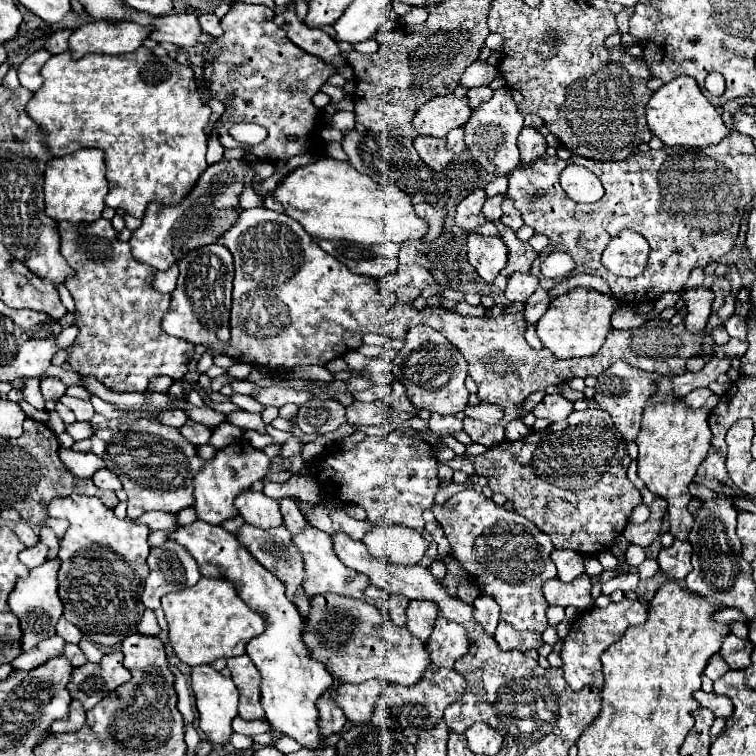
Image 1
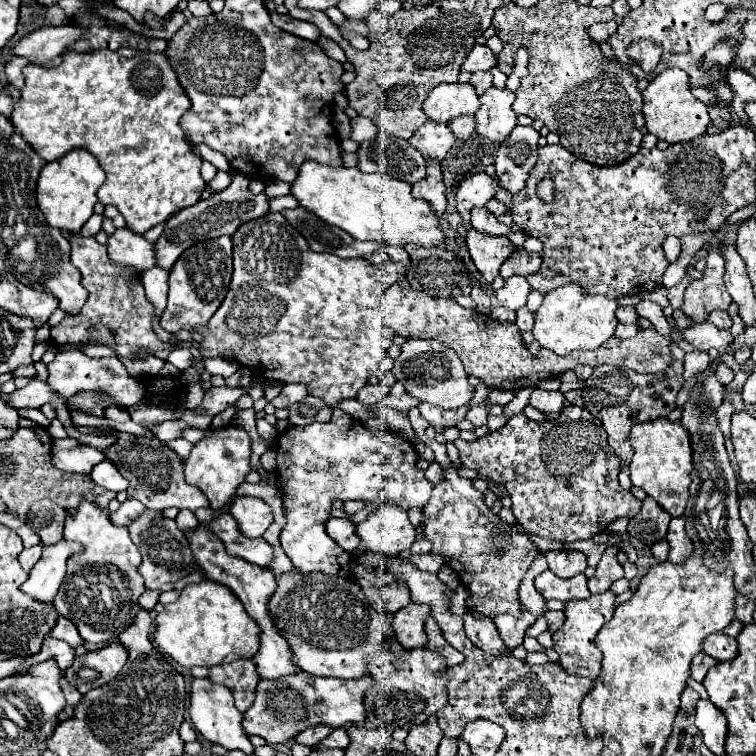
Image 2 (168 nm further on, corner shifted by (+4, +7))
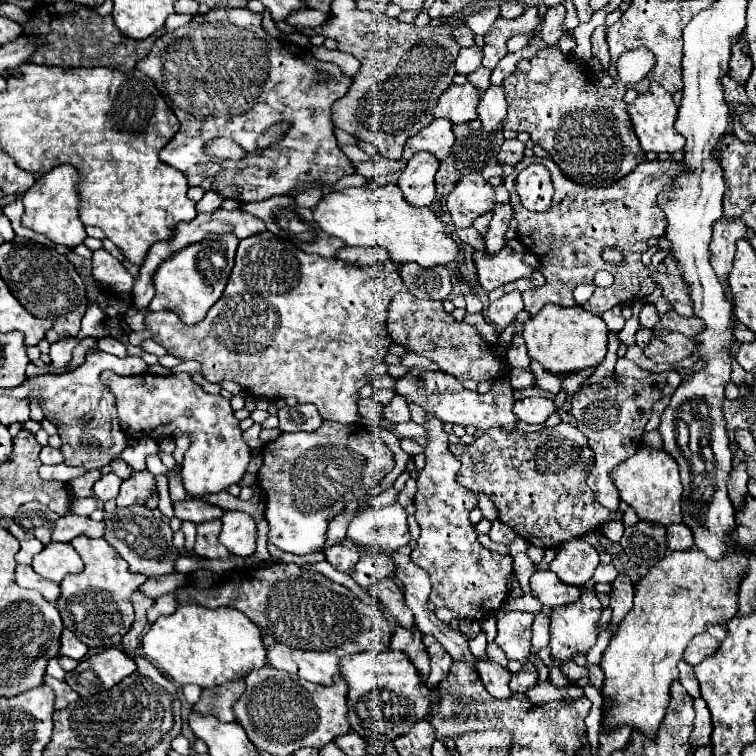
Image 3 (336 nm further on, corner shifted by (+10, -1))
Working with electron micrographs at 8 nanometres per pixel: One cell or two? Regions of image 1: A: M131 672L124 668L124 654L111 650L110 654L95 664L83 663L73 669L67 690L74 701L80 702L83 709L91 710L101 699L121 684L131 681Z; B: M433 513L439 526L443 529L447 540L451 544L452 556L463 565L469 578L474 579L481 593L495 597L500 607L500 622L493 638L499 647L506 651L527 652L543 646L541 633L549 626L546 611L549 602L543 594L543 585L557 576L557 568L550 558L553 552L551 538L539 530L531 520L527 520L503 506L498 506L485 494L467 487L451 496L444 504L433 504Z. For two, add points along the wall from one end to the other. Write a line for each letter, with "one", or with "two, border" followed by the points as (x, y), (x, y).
A: one
B: two, border (500, 620), (507, 621), (519, 630), (531, 629), (540, 633)

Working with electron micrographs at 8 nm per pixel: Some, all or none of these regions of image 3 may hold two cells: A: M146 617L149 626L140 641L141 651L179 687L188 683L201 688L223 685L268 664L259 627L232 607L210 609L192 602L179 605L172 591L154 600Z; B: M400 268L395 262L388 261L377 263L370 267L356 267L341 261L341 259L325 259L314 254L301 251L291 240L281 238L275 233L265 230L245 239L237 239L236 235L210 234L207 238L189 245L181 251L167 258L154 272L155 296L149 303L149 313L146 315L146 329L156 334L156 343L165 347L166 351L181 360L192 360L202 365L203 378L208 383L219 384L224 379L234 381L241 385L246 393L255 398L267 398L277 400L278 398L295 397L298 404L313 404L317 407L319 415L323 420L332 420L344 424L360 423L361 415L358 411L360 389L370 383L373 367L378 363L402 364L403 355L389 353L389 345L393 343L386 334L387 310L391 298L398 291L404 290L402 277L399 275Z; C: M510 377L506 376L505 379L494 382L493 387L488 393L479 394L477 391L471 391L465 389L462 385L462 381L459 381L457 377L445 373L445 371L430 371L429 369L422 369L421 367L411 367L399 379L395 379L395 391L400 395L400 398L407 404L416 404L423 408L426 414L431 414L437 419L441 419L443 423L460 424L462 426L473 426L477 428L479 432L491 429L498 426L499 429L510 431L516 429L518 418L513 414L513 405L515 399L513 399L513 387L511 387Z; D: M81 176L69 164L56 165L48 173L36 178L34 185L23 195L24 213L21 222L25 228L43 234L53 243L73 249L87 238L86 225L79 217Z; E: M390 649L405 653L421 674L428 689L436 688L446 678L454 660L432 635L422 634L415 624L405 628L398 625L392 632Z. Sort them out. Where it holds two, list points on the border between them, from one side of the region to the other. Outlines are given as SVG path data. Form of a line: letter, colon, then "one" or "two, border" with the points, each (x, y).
A: two, border (179, 605), (173, 612), (162, 614), (149, 624)
B: two, border (239, 240), (226, 285), (199, 322), (186, 324), (170, 310), (149, 312)
C: one
D: one
E: two, border (422, 634), (423, 646), (429, 657), (429, 671), (425, 679), (426, 683)

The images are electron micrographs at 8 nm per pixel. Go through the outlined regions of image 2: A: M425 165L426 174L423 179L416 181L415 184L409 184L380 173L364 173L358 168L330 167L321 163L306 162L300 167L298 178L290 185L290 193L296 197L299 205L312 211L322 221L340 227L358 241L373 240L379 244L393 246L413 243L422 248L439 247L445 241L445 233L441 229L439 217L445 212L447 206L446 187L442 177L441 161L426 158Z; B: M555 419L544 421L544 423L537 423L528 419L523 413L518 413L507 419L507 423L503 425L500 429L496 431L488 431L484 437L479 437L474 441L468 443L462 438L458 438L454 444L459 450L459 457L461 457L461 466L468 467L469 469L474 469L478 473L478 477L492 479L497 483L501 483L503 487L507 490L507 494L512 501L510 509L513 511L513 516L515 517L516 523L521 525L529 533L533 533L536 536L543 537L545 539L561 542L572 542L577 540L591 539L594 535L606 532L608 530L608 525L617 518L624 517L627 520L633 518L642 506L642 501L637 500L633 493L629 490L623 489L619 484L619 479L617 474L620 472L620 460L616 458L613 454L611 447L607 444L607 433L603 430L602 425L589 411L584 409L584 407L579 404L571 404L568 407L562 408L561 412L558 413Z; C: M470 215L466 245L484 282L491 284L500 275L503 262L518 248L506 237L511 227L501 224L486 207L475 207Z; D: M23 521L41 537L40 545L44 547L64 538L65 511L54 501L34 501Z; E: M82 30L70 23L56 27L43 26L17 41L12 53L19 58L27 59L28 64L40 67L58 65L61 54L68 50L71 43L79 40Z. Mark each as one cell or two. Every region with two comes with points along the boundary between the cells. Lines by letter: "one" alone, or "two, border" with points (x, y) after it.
A: two, border (412, 184), (411, 193), (416, 197), (423, 198), (439, 216)
B: one
C: two, border (469, 228), (475, 228), (485, 234), (505, 236)
D: one
E: one

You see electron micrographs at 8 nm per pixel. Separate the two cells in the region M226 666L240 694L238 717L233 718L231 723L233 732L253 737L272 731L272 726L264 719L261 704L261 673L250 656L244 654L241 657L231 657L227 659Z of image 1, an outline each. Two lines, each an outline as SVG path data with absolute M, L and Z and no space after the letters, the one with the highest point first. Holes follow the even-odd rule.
M250 656L227 659L227 668L240 694L238 717L248 721L263 721L264 710L261 704L261 673L256 669Z
M241 717L233 718L231 727L234 733L242 734L247 737L253 737L256 734L264 734L264 732L273 730L272 726L267 722L267 719L263 721L248 721L243 720Z

